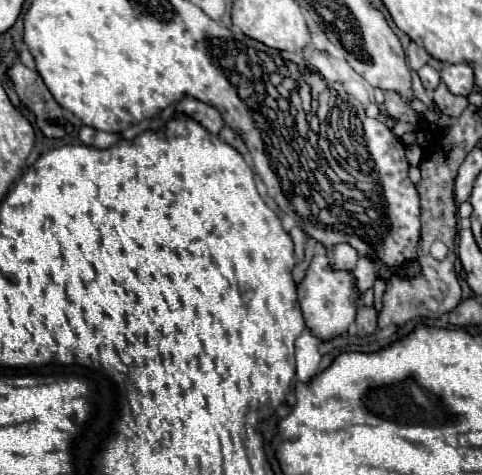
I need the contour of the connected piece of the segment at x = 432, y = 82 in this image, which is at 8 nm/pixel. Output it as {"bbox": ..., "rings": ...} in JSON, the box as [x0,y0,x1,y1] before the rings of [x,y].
{"bbox":[418,65,440,93],"rings":[[[424,65],[422,69],[418,69],[418,75],[420,75],[420,81],[422,81],[422,85],[426,87],[428,93],[432,93],[436,89],[436,85],[440,83],[438,71],[434,71],[430,65]]]}

